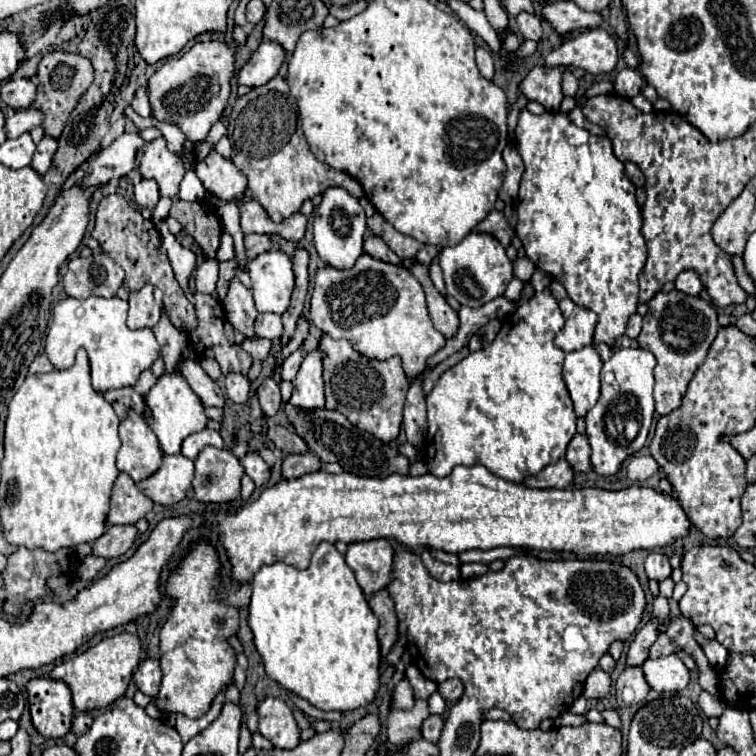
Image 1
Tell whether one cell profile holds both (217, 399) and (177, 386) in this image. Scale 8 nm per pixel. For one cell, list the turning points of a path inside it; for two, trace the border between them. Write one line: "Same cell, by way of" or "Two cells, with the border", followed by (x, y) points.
Two cells, with the border (177, 370), (186, 379), (186, 382), (188, 382), (190, 388), (192, 388), (192, 390), (199, 396), (199, 399), (202, 400), (203, 405), (205, 407)

